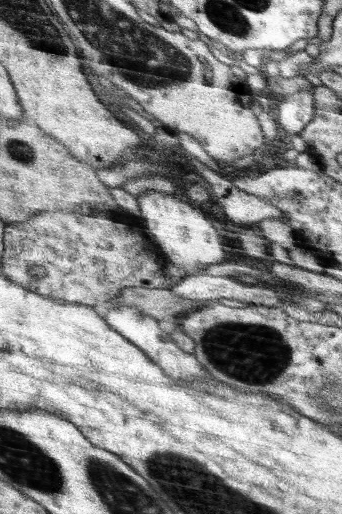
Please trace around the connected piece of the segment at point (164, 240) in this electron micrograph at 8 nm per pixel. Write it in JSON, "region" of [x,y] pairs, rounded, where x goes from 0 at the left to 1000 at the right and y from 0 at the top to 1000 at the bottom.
{"region":[[[439,368],[421,379],[409,379],[406,391],[418,432],[494,510],[506,510],[535,525],[550,525],[558,537],[570,537],[614,518],[658,508],[664,488],[658,488],[652,461],[640,446],[611,430],[599,411],[576,407],[576,401],[558,393],[509,383],[500,375],[477,375],[456,368]]]}

